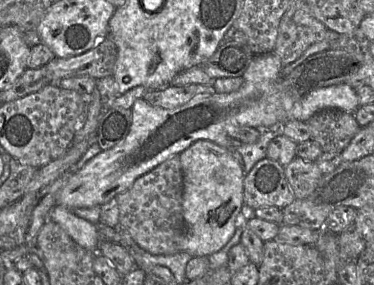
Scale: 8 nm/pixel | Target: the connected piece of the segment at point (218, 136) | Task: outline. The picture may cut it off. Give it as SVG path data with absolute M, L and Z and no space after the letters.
M273 53L256 55L244 72L243 84L238 90L201 94L173 109L154 107L143 98L138 98L131 107L132 123L127 137L114 147L102 150L71 174L57 194L56 205L74 210L108 203L129 189L137 178L171 156L179 155L198 140L208 140L228 149L242 167L242 157L231 146L228 126L249 126L261 131L280 127L290 120L306 122L325 109L339 109L348 113L358 109L357 92L345 83L316 89L301 100L294 101L281 84L283 67L280 58Z

